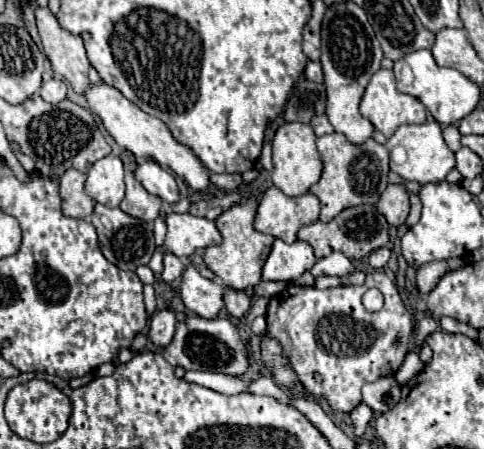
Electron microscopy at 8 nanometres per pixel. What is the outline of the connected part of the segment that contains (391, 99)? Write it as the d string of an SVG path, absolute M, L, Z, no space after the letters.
M379 70L373 74L361 100L361 116L365 116L385 138L401 124L423 124L427 122L425 106L397 90L395 76L391 70Z

